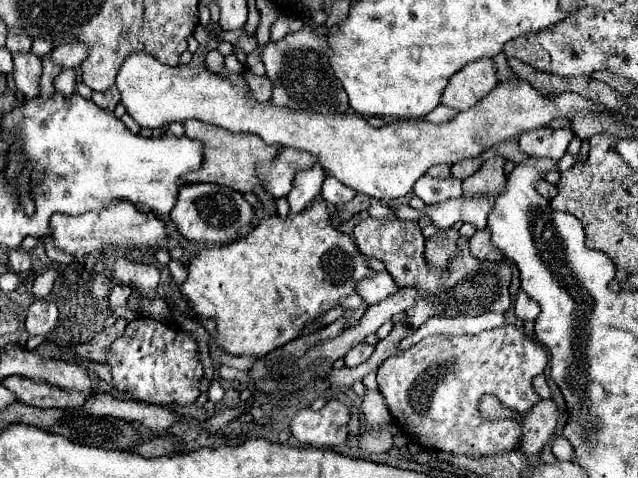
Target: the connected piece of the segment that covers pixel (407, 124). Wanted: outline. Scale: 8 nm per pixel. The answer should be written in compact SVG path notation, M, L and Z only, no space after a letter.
M146 53L130 55L122 63L116 75L116 87L126 111L140 127L158 129L174 121L198 119L228 131L254 133L268 145L304 149L316 155L328 175L334 175L358 193L386 201L410 193L412 185L432 165L452 165L462 159L478 157L486 149L514 139L524 131L546 127L554 119L600 113L596 103L580 97L578 93L560 93L550 97L534 89L528 81L514 77L512 81L498 83L484 101L458 113L452 121L434 125L426 119L400 119L376 129L358 115L324 115L274 107L270 101L258 103L250 97L250 89L238 89L228 79L208 71L206 67L168 67Z

